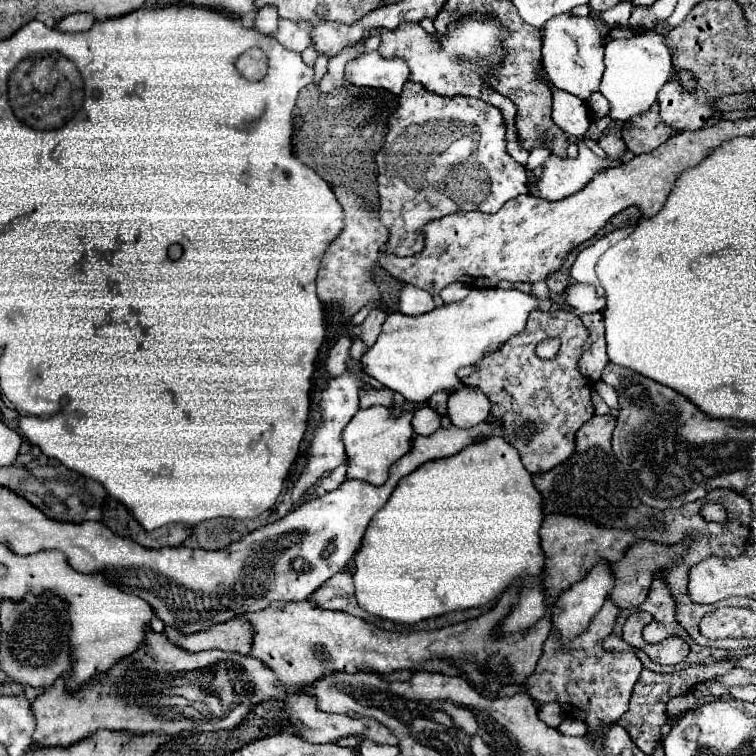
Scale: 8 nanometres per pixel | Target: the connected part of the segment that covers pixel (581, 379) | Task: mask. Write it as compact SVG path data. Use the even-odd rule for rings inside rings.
M568 310L534 312L530 316L530 322L526 324L526 330L522 334L518 334L518 338L510 338L510 342L506 342L506 346L498 348L494 354L486 354L486 358L480 358L478 372L462 380L468 386L480 388L490 398L492 414L506 428L504 440L520 452L526 470L532 474L544 474L544 472L556 468L558 464L566 462L566 458L570 458L570 454L574 454L576 432L582 428L582 424L586 424L594 416L594 406L592 406L592 398L590 398L592 382L586 376L582 376L582 372L578 370L578 360L580 360L582 344L584 344L586 336L588 336L588 330L582 324L582 320ZM550 338L560 340L560 350L554 358L542 360L536 356L536 346Z

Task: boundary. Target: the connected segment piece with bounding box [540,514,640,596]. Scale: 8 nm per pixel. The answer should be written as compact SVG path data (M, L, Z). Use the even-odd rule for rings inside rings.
M548 514L542 530L542 550L546 554L546 582L544 586L548 588L550 596L556 596L576 580L580 580L592 566L594 562L602 556L610 562L618 562L622 554L626 554L628 546L636 544L640 536L636 530L630 528L606 528L600 526L598 522L582 516L566 516L566 514Z

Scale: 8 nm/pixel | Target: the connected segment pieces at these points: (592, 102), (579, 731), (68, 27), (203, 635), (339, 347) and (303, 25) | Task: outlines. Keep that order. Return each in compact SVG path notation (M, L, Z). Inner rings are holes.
M594 92L594 94L590 96L590 100L586 102L586 106L588 106L590 116L592 116L594 120L608 114L608 102L606 102L606 98L602 98L602 94L598 94L598 92Z
M566 718L566 720L558 726L558 730L560 730L562 734L568 734L568 736L584 736L584 734L586 734L586 724L584 724L584 722L578 722L578 720Z
M82 12L82 14L70 14L70 16L62 18L62 20L56 24L56 28L58 28L60 32L76 34L76 32L86 32L86 30L90 30L92 24L94 24L94 16Z
M232 618L228 622L210 626L208 630L200 630L196 634L182 634L174 626L166 626L162 634L168 638L170 644L190 652L230 650L248 654L252 638L252 630L244 618Z
M344 334L336 340L334 348L330 350L330 356L326 360L326 368L332 374L342 374L342 370L346 370L346 364L350 360L350 348L352 348L354 338L350 334Z
M280 20L280 28L278 32L274 34L274 38L294 50L294 52L304 52L304 48L312 46L312 30L314 30L314 24L310 22L292 22L292 20Z

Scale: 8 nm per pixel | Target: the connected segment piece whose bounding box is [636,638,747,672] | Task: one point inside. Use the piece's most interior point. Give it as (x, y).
(698, 655)

